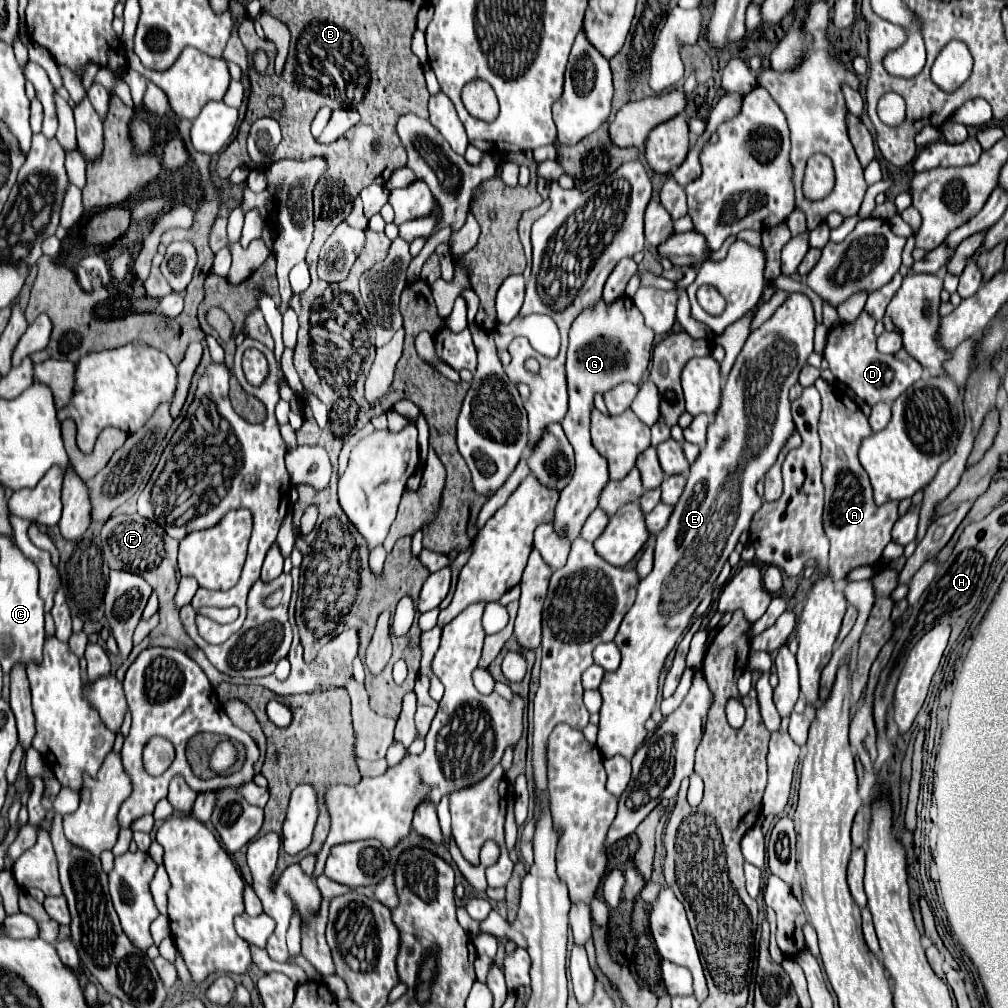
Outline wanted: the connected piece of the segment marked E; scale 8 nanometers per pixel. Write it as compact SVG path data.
M790 294L772 318L748 336L728 374L722 388L720 414L708 426L706 446L690 466L688 482L680 502L674 506L672 520L656 538L654 568L640 580L636 602L614 638L622 652L622 664L616 672L604 674L598 688L604 702L596 746L604 758L622 754L630 760L644 744L648 734L644 724L656 706L658 678L666 656L690 626L698 604L714 586L740 534L750 528L754 514L762 506L756 484L796 432L788 390L798 382L798 374L812 354L814 328L810 298L806 294Z

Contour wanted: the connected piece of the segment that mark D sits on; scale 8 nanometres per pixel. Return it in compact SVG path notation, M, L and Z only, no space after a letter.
M862 312L856 322L840 324L832 328L828 332L828 344L824 348L824 358L828 360L830 372L834 374L834 378L846 384L868 406L896 400L908 386L920 380L924 372L920 362L916 362L916 358L912 358L906 350L900 350L890 356L880 354L876 348L874 326L876 326L876 320L870 318L866 312Z

